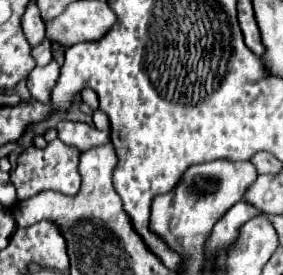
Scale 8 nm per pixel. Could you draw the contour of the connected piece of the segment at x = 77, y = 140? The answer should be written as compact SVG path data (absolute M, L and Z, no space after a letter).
M62 121L58 125L58 137L66 145L74 145L80 151L86 151L90 147L98 147L110 141L110 131L98 131L96 127L90 127L88 123L72 123Z

